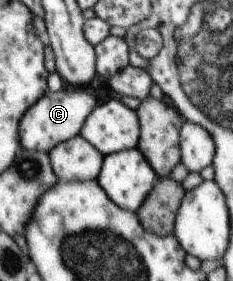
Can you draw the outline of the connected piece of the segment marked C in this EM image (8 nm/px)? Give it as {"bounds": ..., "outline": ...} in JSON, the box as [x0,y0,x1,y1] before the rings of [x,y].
{"bounds":[18,88,97,152],"outline":[[[85,88],[45,93],[35,105],[21,117],[18,132],[20,146],[30,151],[49,152],[59,143],[65,142],[80,134],[83,123],[97,106],[95,98]]]}

